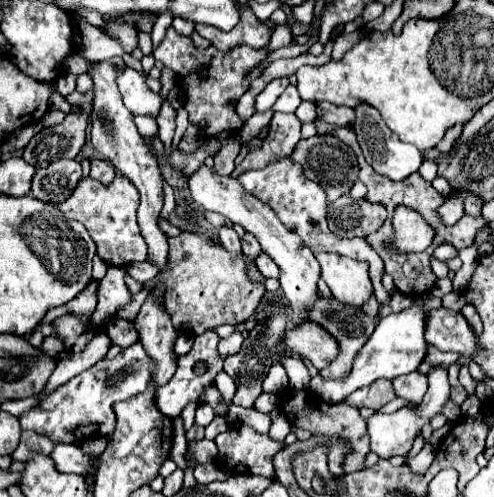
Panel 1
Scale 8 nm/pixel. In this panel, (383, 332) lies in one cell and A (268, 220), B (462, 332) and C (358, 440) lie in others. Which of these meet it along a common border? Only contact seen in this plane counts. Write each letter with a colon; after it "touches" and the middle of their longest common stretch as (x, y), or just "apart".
A: apart
B: touches (423, 329)
C: touches (322, 399)

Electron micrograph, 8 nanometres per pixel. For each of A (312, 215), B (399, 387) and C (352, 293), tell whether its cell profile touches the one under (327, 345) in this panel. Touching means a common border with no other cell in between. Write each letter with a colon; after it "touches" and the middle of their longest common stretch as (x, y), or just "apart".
A: apart
B: apart
C: apart

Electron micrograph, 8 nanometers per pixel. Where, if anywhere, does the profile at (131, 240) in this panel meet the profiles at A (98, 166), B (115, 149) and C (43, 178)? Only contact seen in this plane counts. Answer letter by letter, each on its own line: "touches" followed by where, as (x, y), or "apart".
A: touches (102, 181)
B: touches (136, 211)
C: touches (71, 192)

